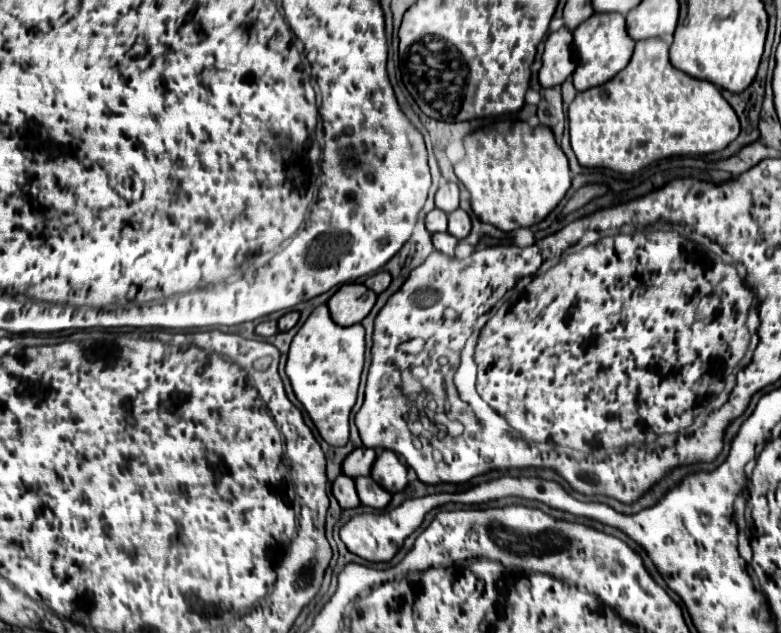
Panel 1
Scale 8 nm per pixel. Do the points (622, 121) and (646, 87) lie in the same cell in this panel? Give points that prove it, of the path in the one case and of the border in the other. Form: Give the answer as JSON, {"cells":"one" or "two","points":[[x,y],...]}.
{"cells":"one","points":[[639,108]]}

